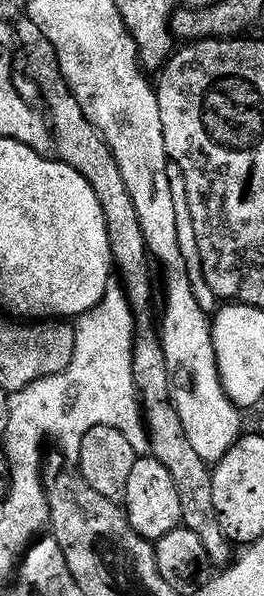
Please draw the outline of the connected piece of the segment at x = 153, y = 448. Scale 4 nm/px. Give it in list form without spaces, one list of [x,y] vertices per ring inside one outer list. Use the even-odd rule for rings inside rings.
[[[23,17],[16,23],[16,43],[20,48],[20,55],[26,58],[26,71],[30,74],[32,82],[38,86],[38,91],[42,94],[42,99],[46,102],[44,106],[45,114],[48,116],[50,132],[54,135],[54,150],[57,158],[63,163],[67,163],[88,185],[92,185],[92,193],[96,193],[96,201],[100,201],[100,209],[104,209],[104,221],[108,229],[108,241],[110,242],[110,258],[113,266],[116,268],[116,275],[120,280],[120,286],[125,292],[126,299],[130,303],[130,310],[134,312],[134,352],[132,353],[132,373],[134,374],[134,387],[138,391],[140,406],[144,412],[144,422],[150,437],[150,455],[172,473],[172,481],[176,481],[176,493],[180,493],[180,509],[182,510],[182,521],[184,526],[200,541],[204,541],[204,549],[208,549],[211,560],[218,559],[229,560],[231,558],[230,550],[232,544],[226,538],[221,525],[218,524],[218,518],[214,516],[214,502],[210,499],[210,480],[212,478],[211,464],[206,463],[197,455],[196,449],[192,449],[192,444],[188,442],[188,433],[184,433],[184,425],[176,413],[174,404],[170,398],[170,378],[168,377],[168,361],[164,361],[164,349],[159,332],[156,330],[156,319],[150,316],[150,302],[154,299],[154,287],[150,284],[150,269],[148,264],[148,252],[146,249],[146,238],[144,229],[140,229],[140,217],[136,217],[136,205],[132,205],[132,193],[128,193],[128,185],[124,185],[124,176],[120,173],[120,165],[116,165],[116,157],[112,149],[104,141],[102,134],[95,129],[92,121],[80,109],[80,101],[72,93],[64,73],[60,69],[60,61],[56,57],[56,49],[52,49],[52,41],[44,37],[40,25],[36,25],[34,20],[29,17]]]

